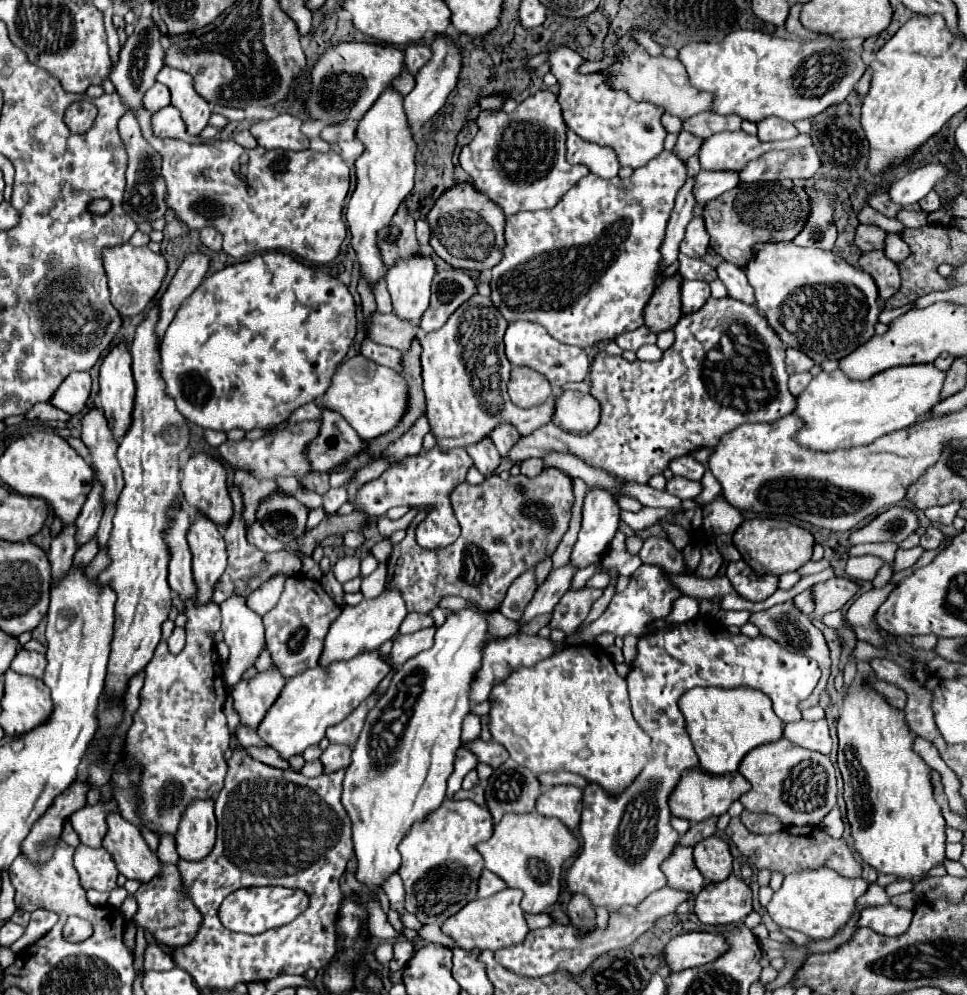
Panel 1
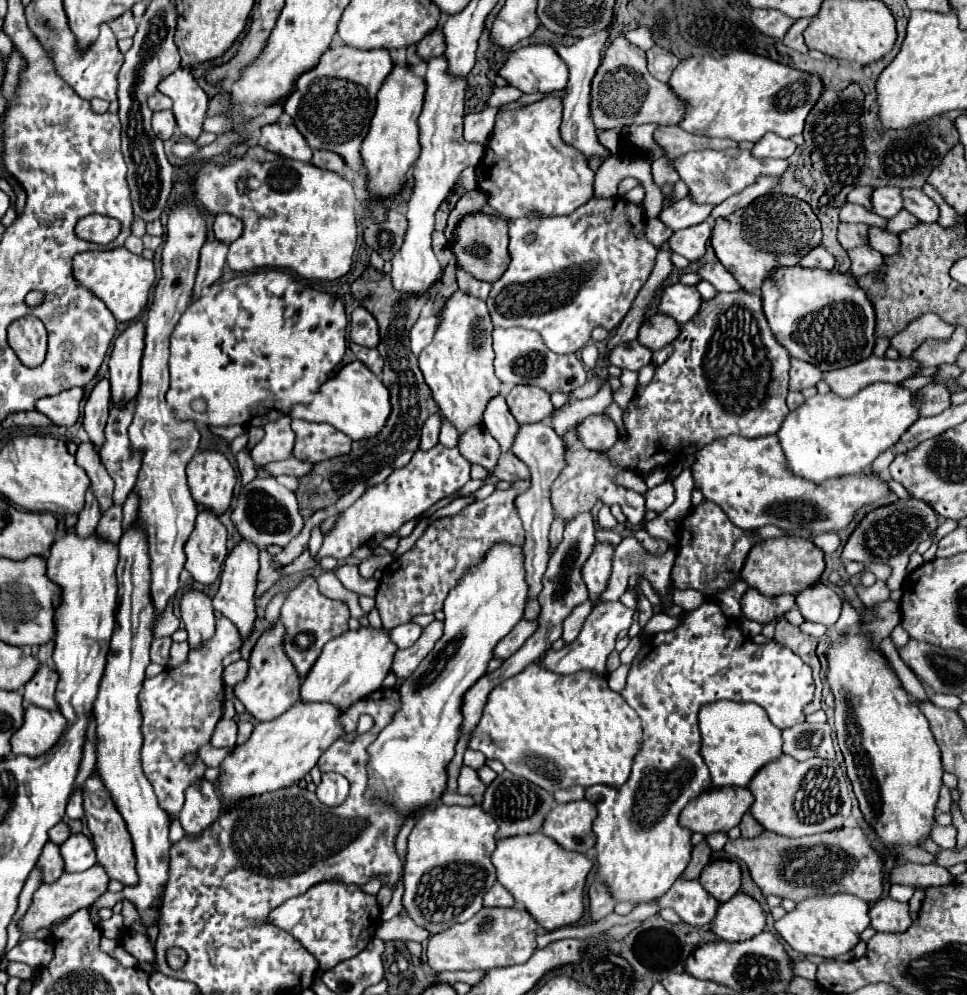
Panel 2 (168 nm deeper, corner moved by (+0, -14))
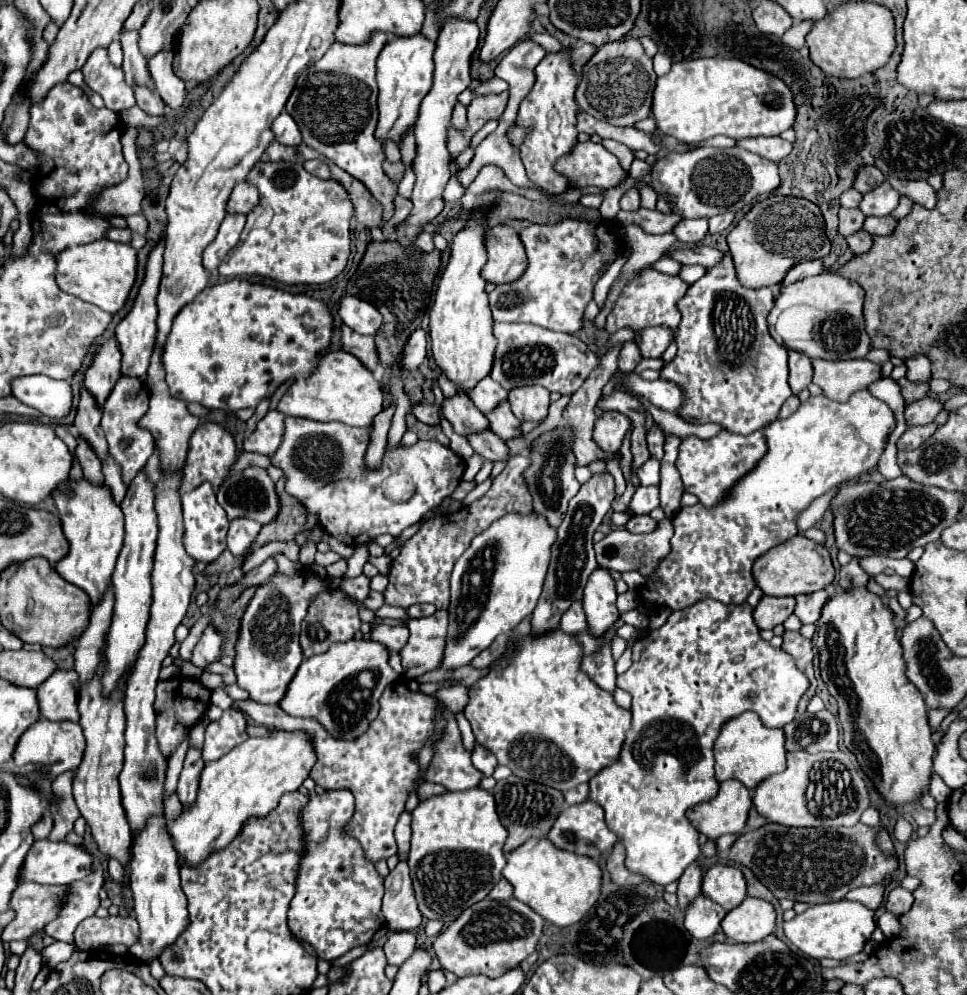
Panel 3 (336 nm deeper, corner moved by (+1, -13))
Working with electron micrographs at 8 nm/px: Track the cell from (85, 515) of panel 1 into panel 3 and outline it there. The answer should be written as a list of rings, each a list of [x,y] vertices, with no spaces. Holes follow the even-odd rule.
[[[82,384],[80,402],[78,402],[78,408],[76,408],[74,432],[80,434],[82,438],[86,438],[90,442],[90,446],[98,452],[100,460],[104,460],[108,456],[108,446],[106,446],[106,438],[102,434],[100,418],[102,418],[102,408],[98,406],[96,398]]]

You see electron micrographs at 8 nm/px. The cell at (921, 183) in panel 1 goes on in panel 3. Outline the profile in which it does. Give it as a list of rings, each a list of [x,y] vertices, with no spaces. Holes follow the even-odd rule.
[[[884,182],[876,186],[870,194],[864,194],[858,208],[864,216],[886,216],[892,214],[892,210],[898,206],[898,200],[900,194],[888,182]]]

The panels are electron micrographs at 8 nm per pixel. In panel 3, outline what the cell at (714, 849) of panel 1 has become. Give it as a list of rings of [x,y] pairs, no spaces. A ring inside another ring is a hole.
[[[716,864],[704,874],[702,894],[722,908],[732,910],[746,898],[746,880],[738,868]]]

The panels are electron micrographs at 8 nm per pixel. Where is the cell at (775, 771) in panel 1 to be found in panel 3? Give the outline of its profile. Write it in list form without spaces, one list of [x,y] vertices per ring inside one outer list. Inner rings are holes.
[[[788,752],[788,768],[766,778],[752,796],[758,814],[784,826],[854,826],[870,806],[868,788],[854,756],[846,752]]]

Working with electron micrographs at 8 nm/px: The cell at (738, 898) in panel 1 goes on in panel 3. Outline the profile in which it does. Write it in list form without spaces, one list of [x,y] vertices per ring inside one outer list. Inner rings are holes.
[[[746,898],[722,920],[724,934],[738,944],[754,944],[770,936],[776,928],[776,910],[770,902]]]

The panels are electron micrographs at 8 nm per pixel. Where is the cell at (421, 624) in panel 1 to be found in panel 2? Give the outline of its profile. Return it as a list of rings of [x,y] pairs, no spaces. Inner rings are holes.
[[[405,623],[405,625],[399,625],[395,629],[391,629],[391,641],[399,647],[399,649],[405,649],[405,647],[411,647],[419,635],[423,633],[423,629],[415,623]]]

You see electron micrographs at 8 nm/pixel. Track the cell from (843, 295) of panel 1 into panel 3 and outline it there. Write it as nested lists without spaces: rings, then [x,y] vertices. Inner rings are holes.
[[[834,274],[810,276],[786,286],[776,296],[774,308],[770,312],[770,334],[778,344],[804,352],[810,358],[866,358],[866,354],[870,352],[870,336],[864,326],[862,304],[864,290],[856,282]],[[800,304],[806,304],[806,310],[788,310]]]

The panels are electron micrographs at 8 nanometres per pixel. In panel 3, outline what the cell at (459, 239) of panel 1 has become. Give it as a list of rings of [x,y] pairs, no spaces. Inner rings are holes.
[[[496,226],[488,234],[488,262],[482,278],[494,284],[516,282],[526,272],[526,250],[512,226]]]

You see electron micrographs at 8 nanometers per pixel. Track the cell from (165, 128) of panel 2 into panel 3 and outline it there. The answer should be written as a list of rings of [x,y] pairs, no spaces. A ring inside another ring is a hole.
[[[134,88],[134,96],[136,96],[136,104],[152,116],[162,116],[164,114],[164,102],[162,98],[158,98],[156,92],[150,92],[146,88]]]

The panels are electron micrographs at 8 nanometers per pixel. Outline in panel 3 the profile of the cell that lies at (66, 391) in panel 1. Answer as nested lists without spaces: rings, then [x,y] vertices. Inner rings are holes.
[[[42,374],[22,376],[12,382],[12,394],[40,410],[44,416],[50,418],[64,418],[72,406],[72,388],[66,380],[54,380]]]

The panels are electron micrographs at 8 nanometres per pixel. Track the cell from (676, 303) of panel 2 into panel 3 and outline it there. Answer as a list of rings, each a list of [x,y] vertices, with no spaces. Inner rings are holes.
[[[642,268],[630,282],[624,284],[618,300],[612,306],[612,312],[606,318],[606,330],[610,334],[614,334],[620,328],[630,328],[638,332],[648,326],[668,326],[676,330],[682,318],[678,310],[678,300],[684,298],[686,290],[688,290],[688,284],[678,276],[668,276],[652,268]]]

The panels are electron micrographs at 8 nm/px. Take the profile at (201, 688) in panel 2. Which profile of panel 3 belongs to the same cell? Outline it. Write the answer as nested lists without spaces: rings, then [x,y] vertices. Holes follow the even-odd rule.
[[[176,676],[176,678],[170,678],[170,680],[158,682],[156,702],[154,702],[154,710],[156,710],[156,738],[158,738],[158,744],[160,744],[160,750],[162,750],[162,754],[166,758],[182,742],[184,732],[190,730],[206,714],[208,704],[210,704],[210,690],[206,690],[198,680]]]

